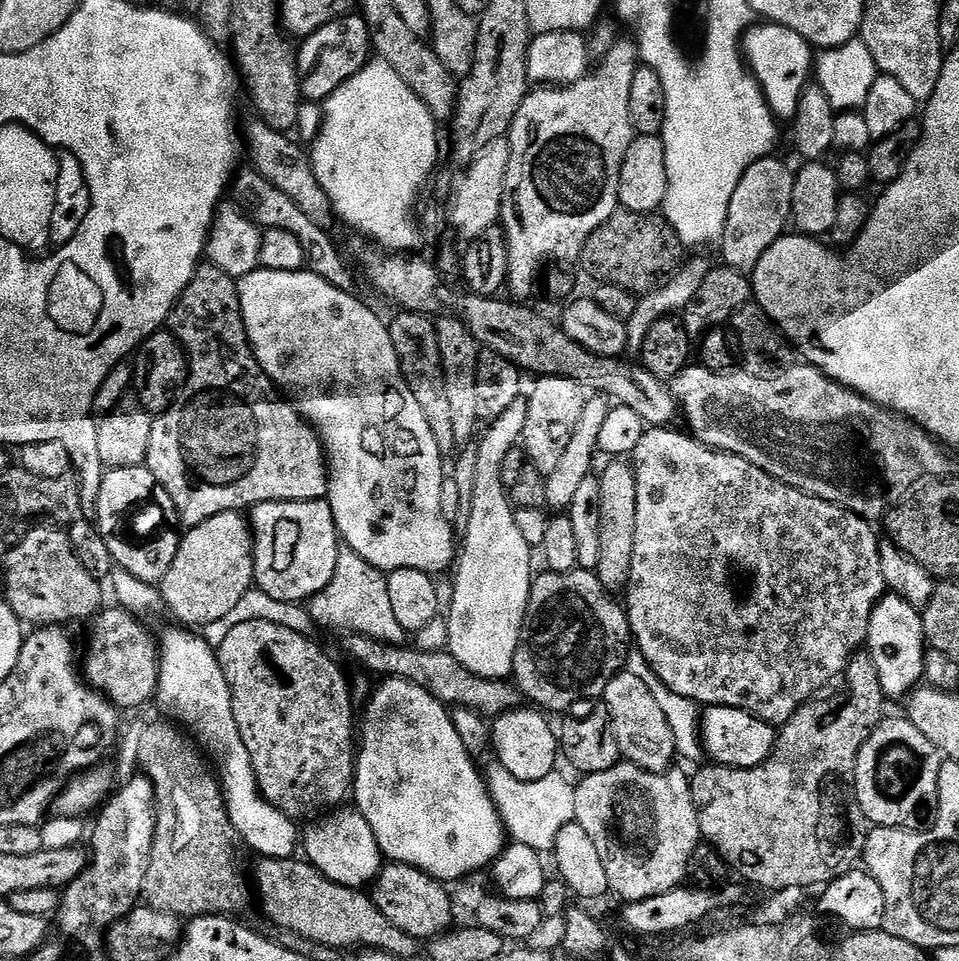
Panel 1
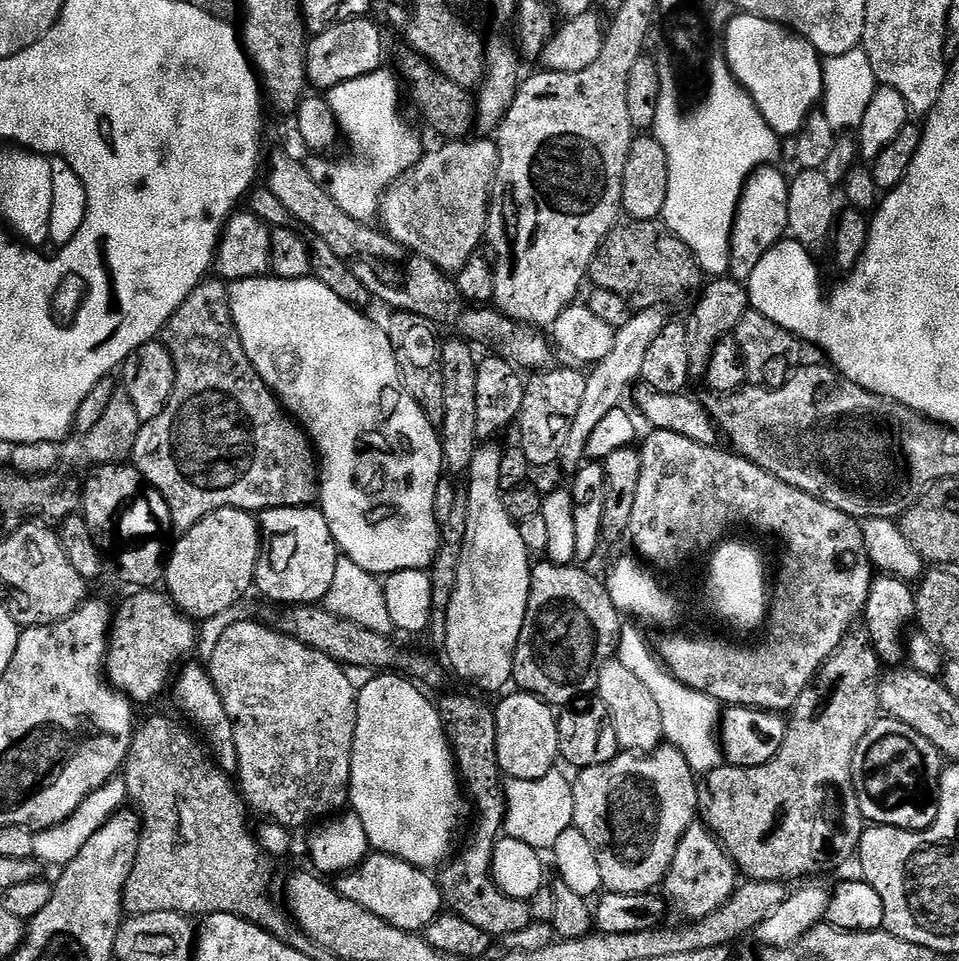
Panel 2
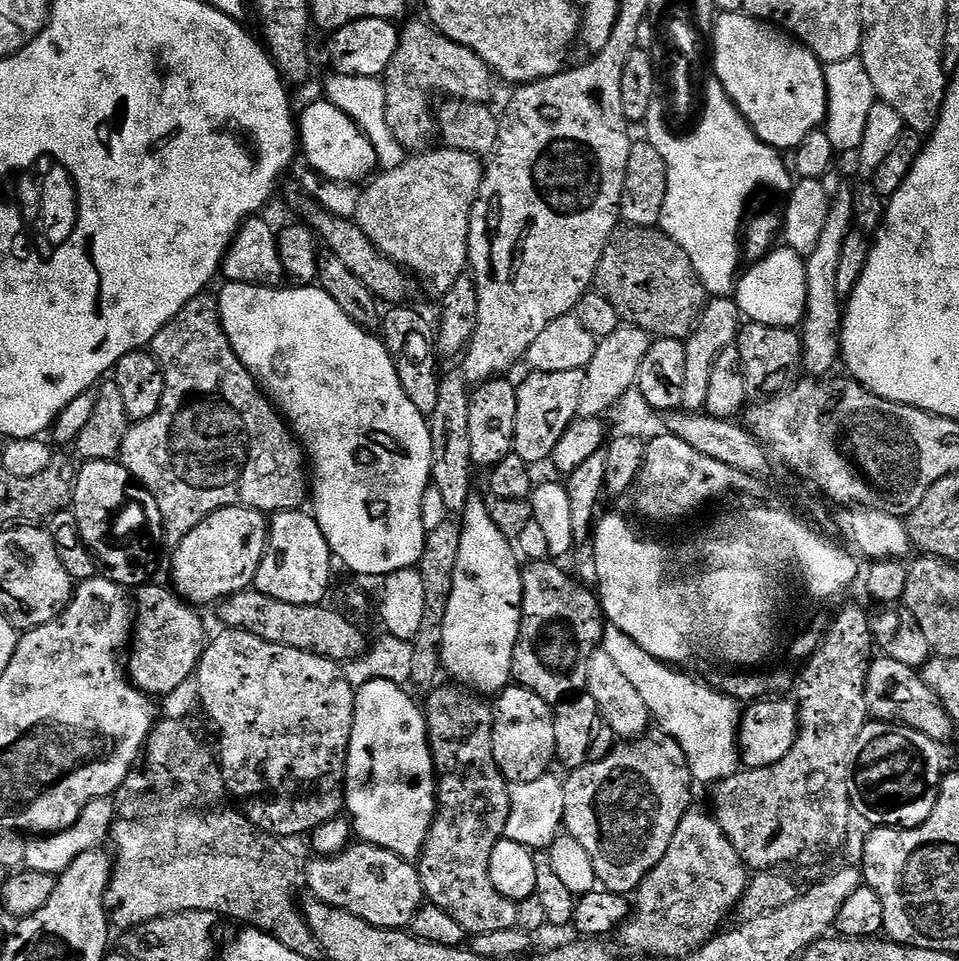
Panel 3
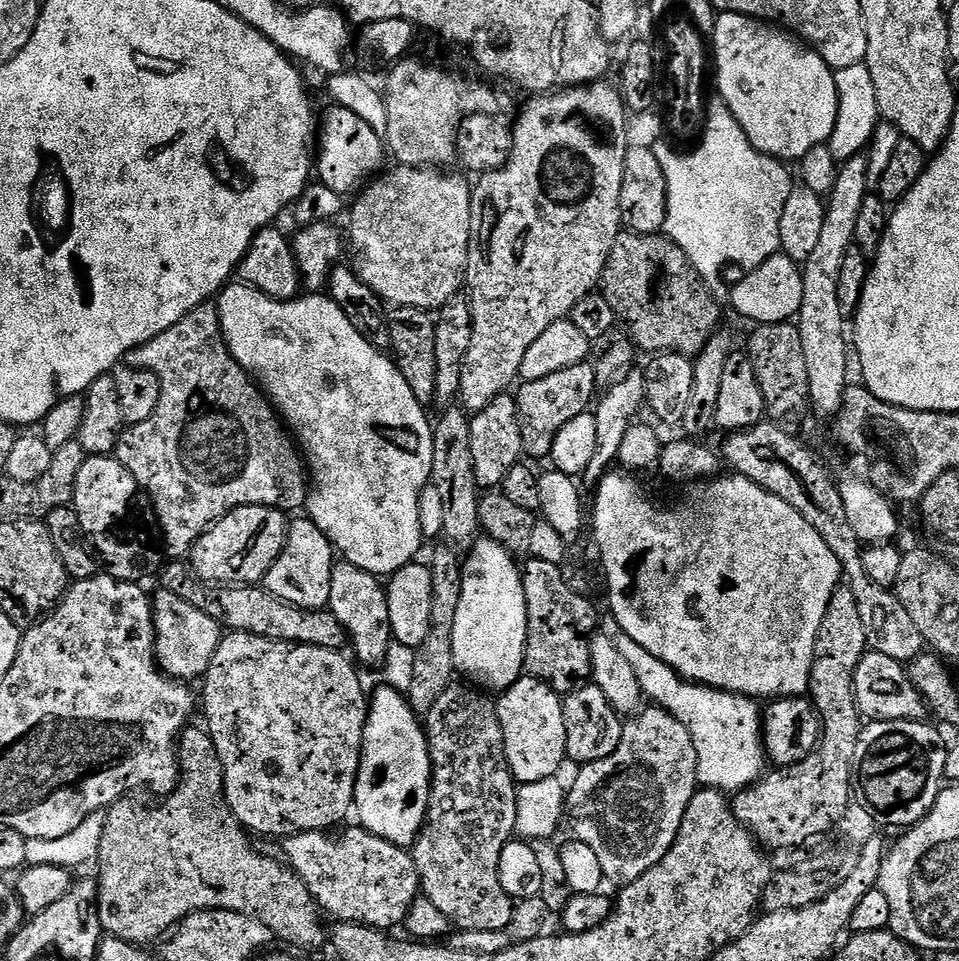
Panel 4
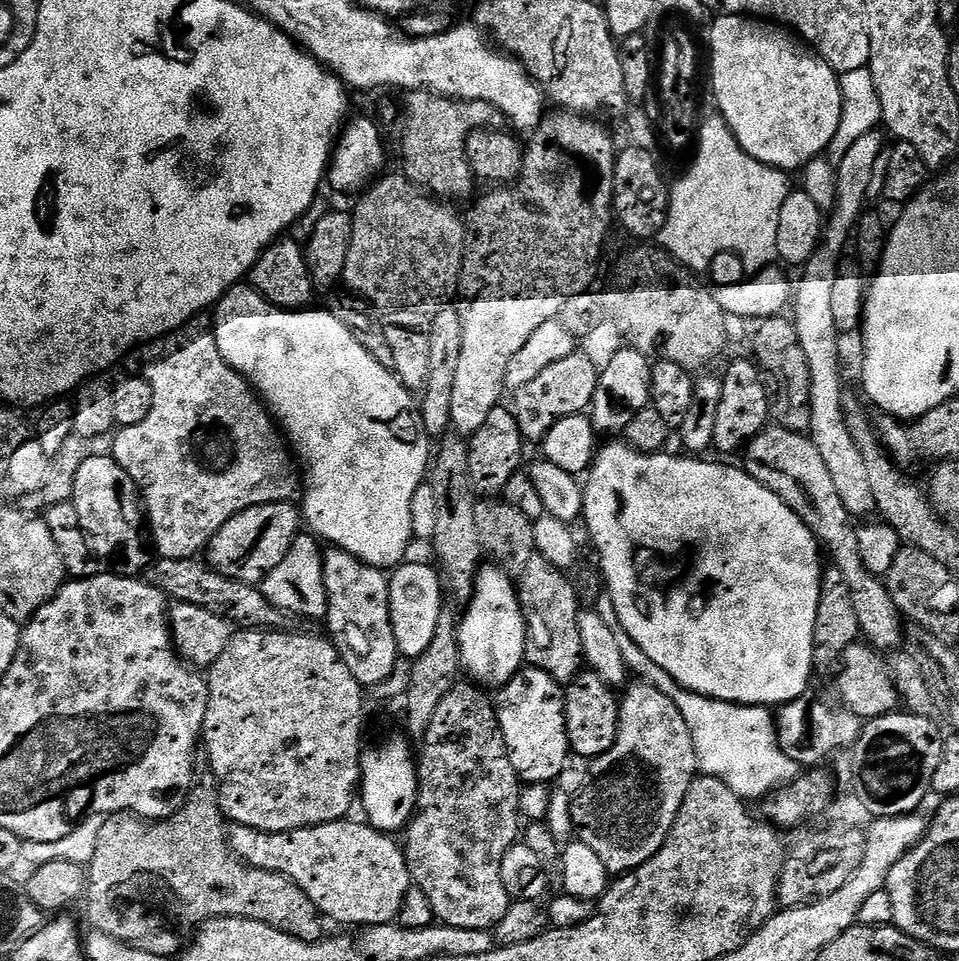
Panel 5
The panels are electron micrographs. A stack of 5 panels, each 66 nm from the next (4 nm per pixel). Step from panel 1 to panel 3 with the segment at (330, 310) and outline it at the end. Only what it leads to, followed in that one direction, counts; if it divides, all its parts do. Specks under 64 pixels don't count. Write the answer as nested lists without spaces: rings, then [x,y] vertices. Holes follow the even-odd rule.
[[[231,282],[223,285],[225,288],[218,292],[218,299],[220,302],[220,317],[222,324],[226,330],[226,334],[230,338],[230,344],[234,351],[238,354],[238,358],[246,367],[252,371],[253,376],[256,377],[261,389],[270,397],[273,404],[276,405],[281,416],[288,422],[288,427],[292,429],[297,440],[300,441],[307,459],[310,461],[310,508],[314,513],[318,526],[322,530],[322,534],[326,538],[326,542],[330,546],[333,557],[337,561],[340,560],[352,572],[357,572],[360,576],[377,576],[383,578],[388,576],[391,572],[397,572],[403,568],[416,568],[420,560],[423,558],[424,549],[427,546],[429,529],[425,528],[422,522],[422,498],[426,494],[426,490],[432,484],[432,463],[434,462],[434,446],[432,445],[432,429],[430,427],[430,420],[425,413],[418,410],[418,406],[414,406],[412,399],[406,394],[406,390],[402,386],[402,382],[396,373],[396,363],[392,361],[392,355],[388,353],[388,346],[384,343],[379,335],[373,334],[368,329],[363,328],[361,324],[355,324],[350,317],[344,313],[342,306],[338,306],[338,302],[334,302],[334,298],[330,294],[326,294],[319,288],[319,286],[281,286],[278,288],[263,288],[257,284],[233,284]]]

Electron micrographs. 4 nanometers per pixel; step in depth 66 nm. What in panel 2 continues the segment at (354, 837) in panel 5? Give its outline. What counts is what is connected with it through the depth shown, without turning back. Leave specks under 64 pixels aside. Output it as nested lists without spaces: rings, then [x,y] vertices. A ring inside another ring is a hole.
[[[373,851],[352,871],[339,873],[334,886],[342,898],[358,902],[358,906],[370,910],[370,914],[378,914],[378,918],[390,922],[390,926],[420,934],[426,926],[430,926],[430,922],[434,922],[446,904],[439,883],[428,876],[431,875],[425,869],[416,868],[402,858]]]

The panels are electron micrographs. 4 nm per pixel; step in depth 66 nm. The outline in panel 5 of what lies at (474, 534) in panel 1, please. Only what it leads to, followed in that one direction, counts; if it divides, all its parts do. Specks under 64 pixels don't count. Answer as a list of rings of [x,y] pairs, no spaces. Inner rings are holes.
[[[494,564],[481,567],[473,594],[457,628],[461,669],[473,683],[499,689],[516,676],[524,664],[527,628],[519,593],[511,575]]]

